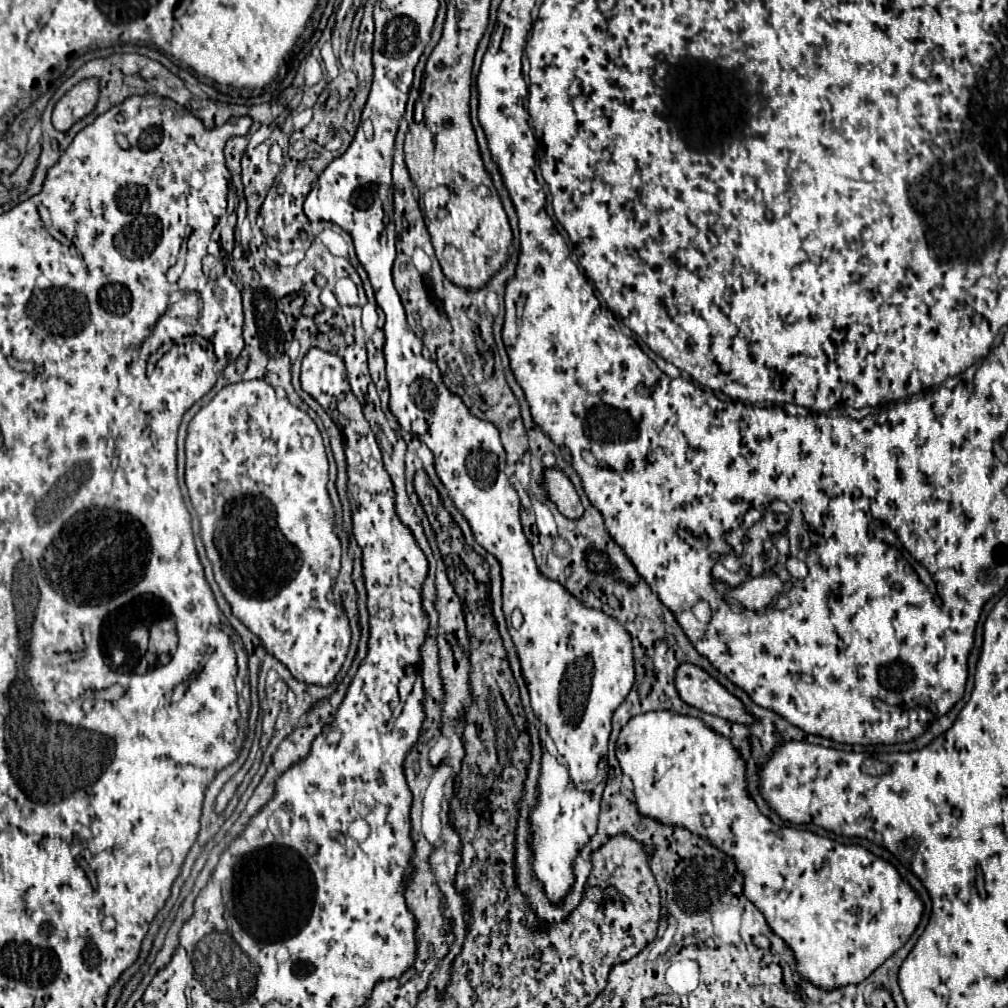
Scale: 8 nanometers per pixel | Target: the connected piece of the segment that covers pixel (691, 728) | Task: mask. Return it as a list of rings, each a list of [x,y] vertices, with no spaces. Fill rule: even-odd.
[[[657,710],[657,712],[645,712],[645,714],[637,714],[635,718],[631,718],[619,734],[619,742],[617,742],[617,758],[621,764],[621,770],[625,776],[631,778],[633,782],[633,790],[635,790],[635,798],[637,798],[637,806],[639,812],[643,816],[655,818],[663,824],[669,826],[685,826],[687,830],[691,830],[693,834],[699,834],[703,838],[707,838],[711,844],[719,846],[719,850],[723,850],[725,854],[731,854],[739,866],[739,870],[743,870],[745,876],[745,894],[747,898],[751,898],[751,902],[755,902],[759,906],[759,910],[763,910],[763,916],[767,918],[771,930],[775,930],[775,934],[779,934],[787,946],[791,946],[791,950],[795,950],[795,960],[799,966],[799,974],[803,974],[803,978],[807,978],[809,982],[813,982],[819,988],[831,990],[837,986],[845,986],[845,984],[857,984],[861,980],[865,980],[877,966],[881,966],[889,956],[893,956],[907,940],[909,936],[915,932],[921,916],[923,916],[923,902],[917,896],[917,892],[909,886],[909,882],[905,882],[899,872],[895,870],[893,864],[889,864],[887,860],[875,856],[873,852],[869,852],[867,848],[859,846],[859,844],[849,844],[847,850],[837,852],[833,840],[825,838],[825,836],[817,836],[813,832],[803,832],[799,828],[793,826],[777,826],[775,822],[771,822],[767,816],[761,814],[759,806],[755,804],[755,800],[749,796],[747,792],[747,762],[745,758],[739,754],[739,750],[733,746],[733,742],[727,736],[721,736],[719,732],[715,732],[713,728],[709,728],[701,718],[693,718],[693,716],[685,716],[685,714],[677,714],[671,710]],[[709,814],[713,824],[709,828],[703,826],[701,816]]]

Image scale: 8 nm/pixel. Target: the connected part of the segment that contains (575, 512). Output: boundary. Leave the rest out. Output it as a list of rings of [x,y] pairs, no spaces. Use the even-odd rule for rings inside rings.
[[[555,468],[545,470],[545,488],[549,498],[557,504],[557,510],[567,518],[581,518],[583,516],[583,504],[579,500],[579,494],[575,492],[571,480]]]

